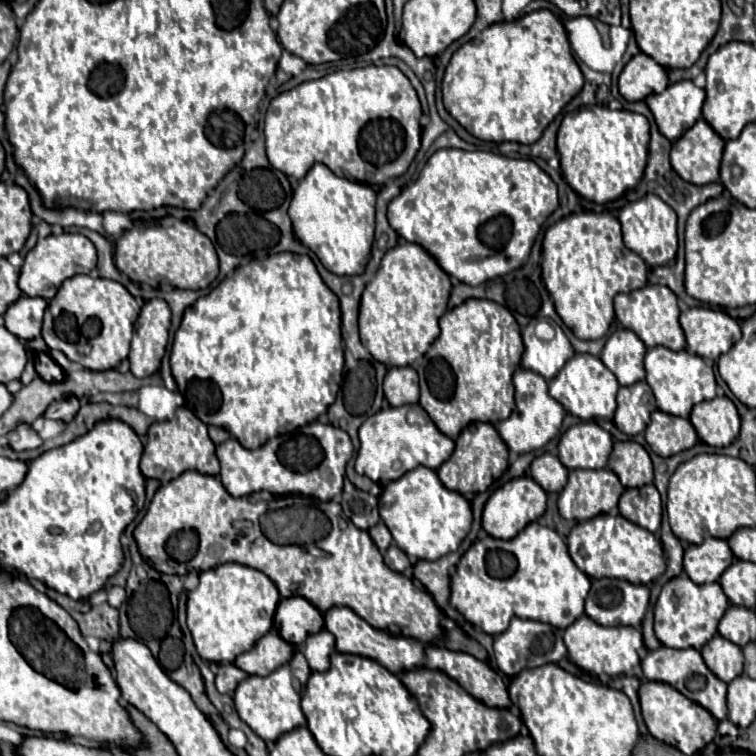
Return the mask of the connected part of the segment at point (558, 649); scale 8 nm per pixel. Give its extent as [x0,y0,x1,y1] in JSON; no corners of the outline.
[494,618,566,676]

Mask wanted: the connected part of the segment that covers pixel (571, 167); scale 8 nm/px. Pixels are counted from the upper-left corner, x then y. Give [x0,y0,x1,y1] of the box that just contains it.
[558,106,650,204]

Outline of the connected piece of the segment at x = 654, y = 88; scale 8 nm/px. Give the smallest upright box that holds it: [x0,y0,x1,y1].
[618,54,668,102]

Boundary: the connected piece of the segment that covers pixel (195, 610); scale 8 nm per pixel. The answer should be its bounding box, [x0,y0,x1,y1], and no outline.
[188,562,280,662]

